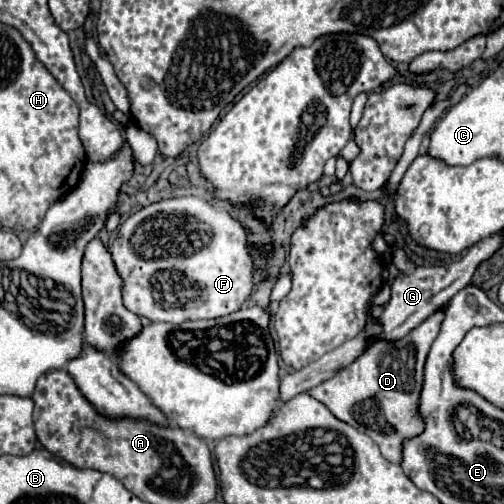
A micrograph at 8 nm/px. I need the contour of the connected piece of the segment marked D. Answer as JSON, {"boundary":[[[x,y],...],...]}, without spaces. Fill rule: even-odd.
{"boundary":[[[436,311],[398,343],[390,343],[384,339],[370,341],[362,357],[336,373],[332,379],[308,391],[314,399],[328,405],[328,409],[340,421],[368,435],[390,463],[400,463],[402,443],[406,439],[418,437],[424,431],[424,419],[418,411],[418,399],[424,381],[426,355],[440,331],[442,319],[444,313]]]}

